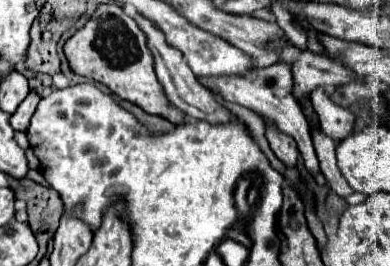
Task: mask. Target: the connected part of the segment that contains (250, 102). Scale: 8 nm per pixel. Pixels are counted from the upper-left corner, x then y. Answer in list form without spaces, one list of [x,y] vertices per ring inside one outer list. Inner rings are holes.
[[[288,62],[282,64],[274,64],[270,68],[262,68],[256,72],[248,72],[248,74],[240,74],[240,76],[198,76],[198,82],[204,84],[204,88],[208,88],[212,94],[220,94],[226,102],[236,102],[240,106],[246,106],[250,110],[254,110],[256,114],[264,116],[266,120],[270,120],[274,126],[278,126],[278,130],[286,132],[288,136],[292,136],[298,144],[298,150],[304,158],[304,164],[308,168],[310,174],[320,172],[318,166],[318,158],[312,146],[312,136],[310,136],[310,126],[302,114],[300,104],[296,102],[292,88],[294,88],[294,80],[292,80],[292,70]]]

